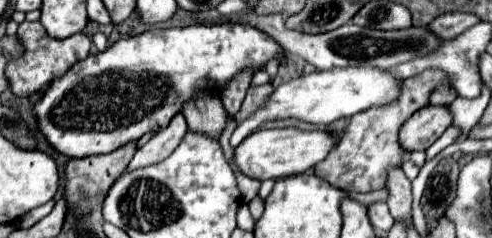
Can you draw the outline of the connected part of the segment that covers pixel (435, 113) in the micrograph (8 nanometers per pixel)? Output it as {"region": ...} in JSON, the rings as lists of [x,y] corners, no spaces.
{"region":[[[427,105],[413,113],[413,117],[409,117],[401,127],[401,147],[409,151],[425,151],[445,133],[449,125],[453,125],[453,115],[447,105]]]}

